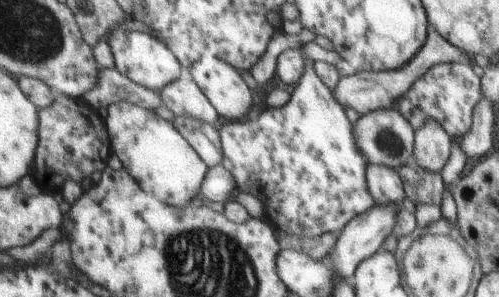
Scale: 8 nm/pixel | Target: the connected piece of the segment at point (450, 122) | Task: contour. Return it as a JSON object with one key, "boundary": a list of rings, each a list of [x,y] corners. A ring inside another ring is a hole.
{"boundary":[[[439,63],[428,68],[413,86],[399,95],[392,108],[416,131],[427,119],[435,120],[451,139],[459,139],[471,124],[473,107],[479,102],[479,78],[475,70],[461,63]]]}

